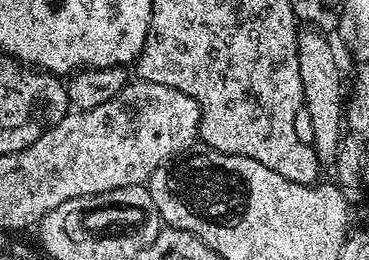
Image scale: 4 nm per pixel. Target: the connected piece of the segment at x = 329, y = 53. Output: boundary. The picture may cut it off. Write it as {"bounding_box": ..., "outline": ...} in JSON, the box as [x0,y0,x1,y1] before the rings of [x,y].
{"bounding_box":[297,28,345,164],"outline":[[[303,28],[299,31],[297,40],[297,68],[303,81],[303,109],[309,112],[313,120],[313,142],[315,154],[320,163],[331,164],[338,159],[339,147],[345,137],[345,94],[343,98],[343,78],[339,75],[339,62],[335,59],[335,50],[326,33],[314,28]]]}

